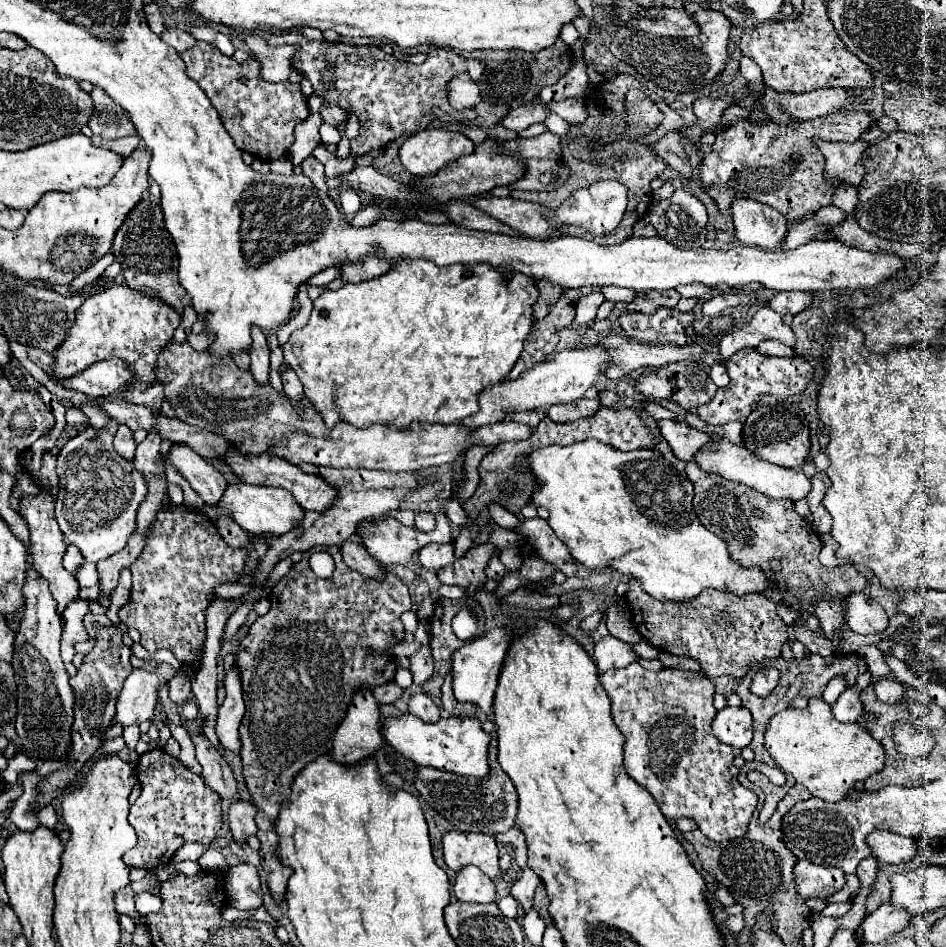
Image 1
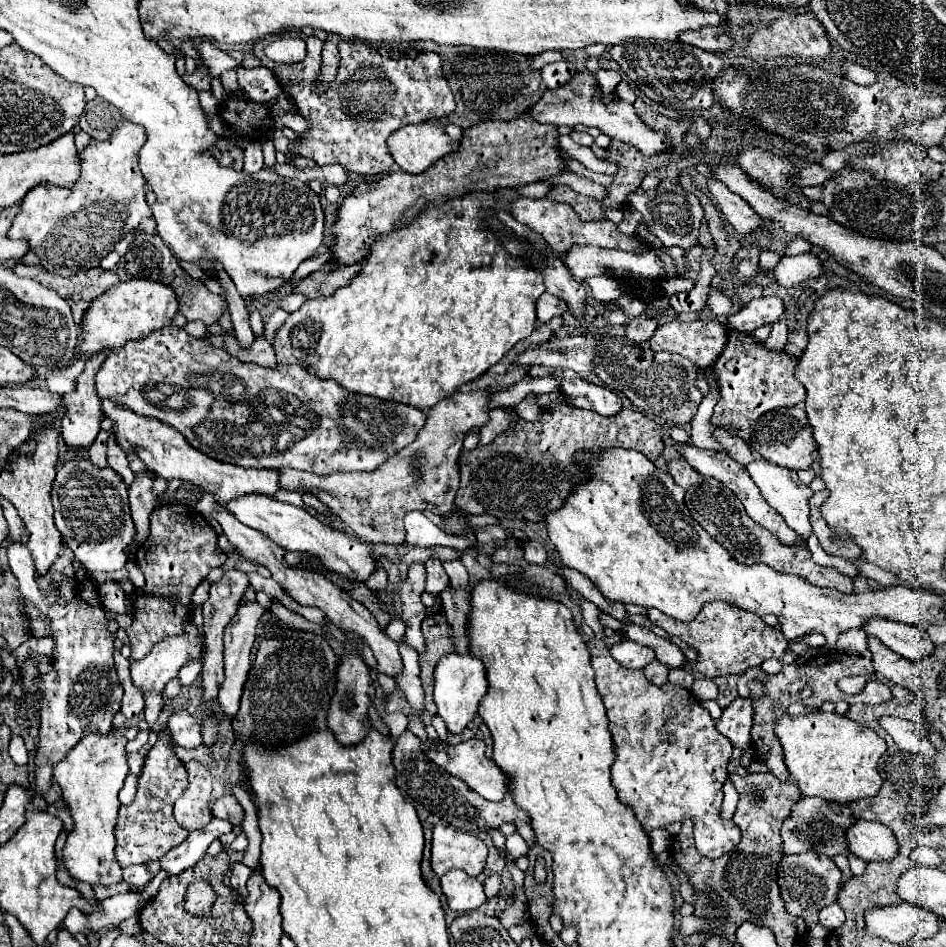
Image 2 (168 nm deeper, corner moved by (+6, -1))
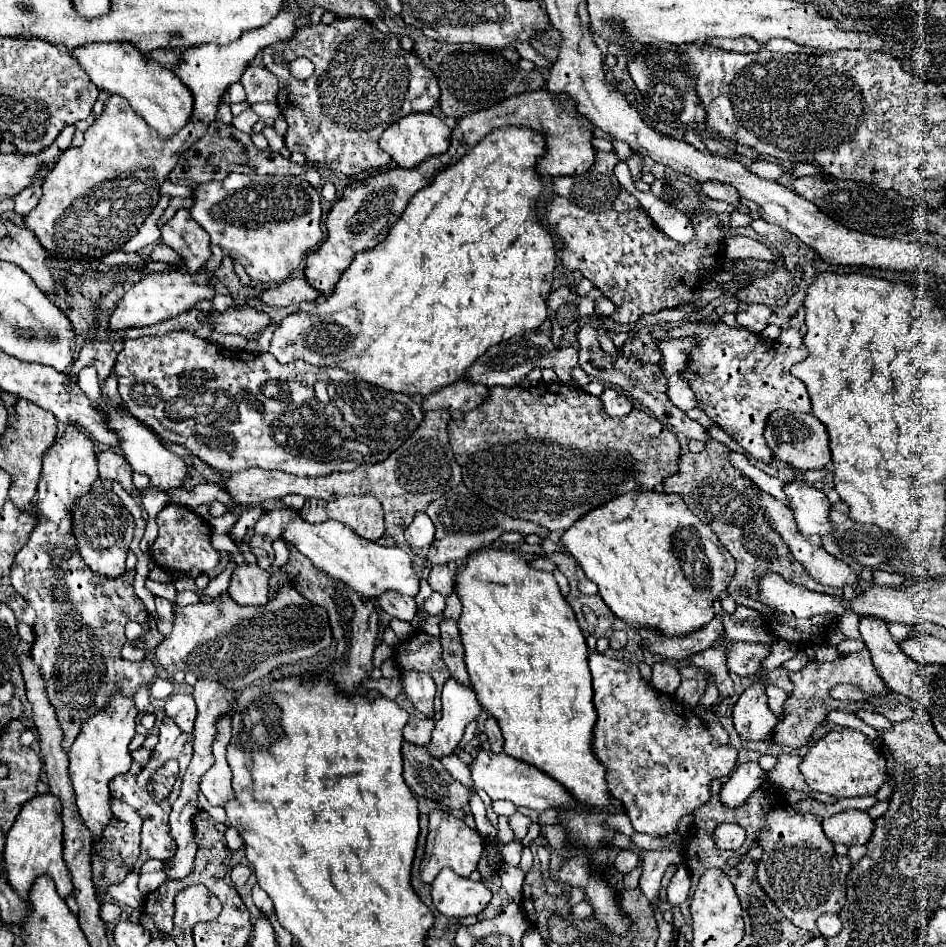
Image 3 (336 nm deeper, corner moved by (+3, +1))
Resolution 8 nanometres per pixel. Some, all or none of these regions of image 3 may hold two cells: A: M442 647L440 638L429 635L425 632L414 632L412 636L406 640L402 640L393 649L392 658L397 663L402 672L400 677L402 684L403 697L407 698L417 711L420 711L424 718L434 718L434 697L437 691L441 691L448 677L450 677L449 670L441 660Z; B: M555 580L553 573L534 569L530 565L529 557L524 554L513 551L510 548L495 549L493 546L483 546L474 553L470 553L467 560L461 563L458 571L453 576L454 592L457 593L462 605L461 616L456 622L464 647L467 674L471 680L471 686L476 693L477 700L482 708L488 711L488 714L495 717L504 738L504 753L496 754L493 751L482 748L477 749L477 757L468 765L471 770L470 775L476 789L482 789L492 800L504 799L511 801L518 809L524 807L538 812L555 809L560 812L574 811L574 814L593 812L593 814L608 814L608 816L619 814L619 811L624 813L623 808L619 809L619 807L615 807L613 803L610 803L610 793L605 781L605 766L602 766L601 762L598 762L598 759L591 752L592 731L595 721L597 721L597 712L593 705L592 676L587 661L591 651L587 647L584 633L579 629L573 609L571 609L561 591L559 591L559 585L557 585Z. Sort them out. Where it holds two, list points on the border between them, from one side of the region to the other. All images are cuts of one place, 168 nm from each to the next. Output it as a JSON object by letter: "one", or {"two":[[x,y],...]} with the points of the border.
{"A":{"two":[[402,674],[409,670],[425,672],[433,679],[435,685]]},"B":{"two":[[504,753],[533,764],[546,772],[559,781],[581,803],[592,806],[609,803]]}}

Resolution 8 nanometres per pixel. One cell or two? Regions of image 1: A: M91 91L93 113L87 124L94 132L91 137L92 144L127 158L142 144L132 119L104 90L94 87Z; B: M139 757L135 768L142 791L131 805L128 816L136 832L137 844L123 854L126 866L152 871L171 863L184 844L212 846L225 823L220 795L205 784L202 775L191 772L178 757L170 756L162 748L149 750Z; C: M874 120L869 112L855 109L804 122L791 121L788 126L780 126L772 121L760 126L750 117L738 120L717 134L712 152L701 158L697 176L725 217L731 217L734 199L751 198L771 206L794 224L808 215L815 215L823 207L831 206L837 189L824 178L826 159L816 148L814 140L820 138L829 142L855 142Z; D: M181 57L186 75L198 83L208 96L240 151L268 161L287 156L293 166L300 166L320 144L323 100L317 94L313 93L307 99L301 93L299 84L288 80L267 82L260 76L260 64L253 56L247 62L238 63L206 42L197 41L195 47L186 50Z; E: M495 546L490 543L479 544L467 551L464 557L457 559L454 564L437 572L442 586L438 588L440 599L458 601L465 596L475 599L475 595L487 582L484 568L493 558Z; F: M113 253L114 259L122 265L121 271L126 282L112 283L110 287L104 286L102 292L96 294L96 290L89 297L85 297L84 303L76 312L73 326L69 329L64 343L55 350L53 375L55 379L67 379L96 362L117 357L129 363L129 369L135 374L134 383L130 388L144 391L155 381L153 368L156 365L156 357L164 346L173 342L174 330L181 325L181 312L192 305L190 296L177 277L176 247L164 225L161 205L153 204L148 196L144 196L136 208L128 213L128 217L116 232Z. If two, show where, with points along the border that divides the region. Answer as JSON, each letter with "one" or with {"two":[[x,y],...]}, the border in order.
{"A":{"two":[[94,135],[96,134],[106,139],[115,139],[129,134],[136,135]]},"B":"one","C":"one","D":{"two":[[307,99],[309,113],[293,128],[293,140],[285,155]]},"E":{"two":[[442,584],[458,586],[467,595]]},"F":{"two":[[125,284],[165,301],[180,313]]}}

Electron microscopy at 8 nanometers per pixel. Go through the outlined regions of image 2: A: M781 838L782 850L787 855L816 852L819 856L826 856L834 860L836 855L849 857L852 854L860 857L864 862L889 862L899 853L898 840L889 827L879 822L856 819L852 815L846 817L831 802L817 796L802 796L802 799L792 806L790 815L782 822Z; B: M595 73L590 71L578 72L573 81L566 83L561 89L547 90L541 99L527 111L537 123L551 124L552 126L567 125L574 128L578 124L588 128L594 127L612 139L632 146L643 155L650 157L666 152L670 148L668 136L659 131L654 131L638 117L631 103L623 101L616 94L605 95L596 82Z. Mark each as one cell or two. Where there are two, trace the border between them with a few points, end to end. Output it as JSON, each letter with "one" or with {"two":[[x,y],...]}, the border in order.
{"A":{"two":[[857,819],[846,832],[847,847],[851,853]]},"B":"one"}

